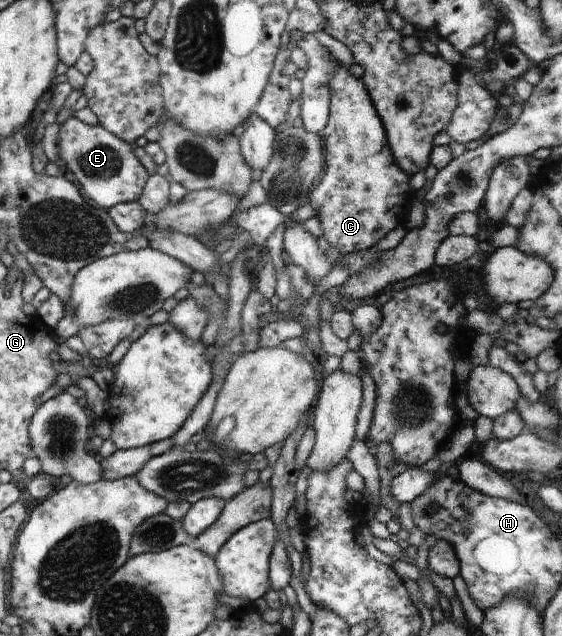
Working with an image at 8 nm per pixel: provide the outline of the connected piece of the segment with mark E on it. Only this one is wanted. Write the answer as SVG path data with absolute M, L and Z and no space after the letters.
M68 114L63 120L58 133L58 155L80 183L83 196L106 211L118 204L140 201L149 174L134 154L134 144L108 133L102 125L86 125L77 115Z

